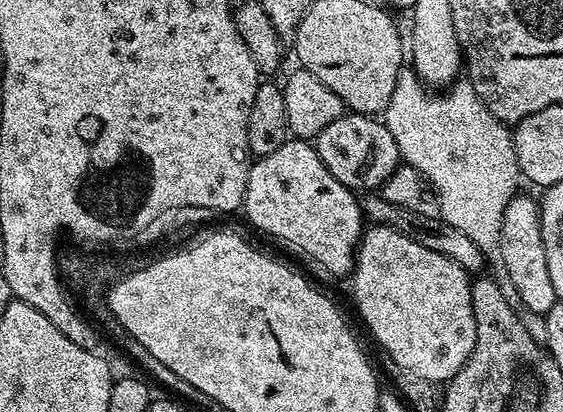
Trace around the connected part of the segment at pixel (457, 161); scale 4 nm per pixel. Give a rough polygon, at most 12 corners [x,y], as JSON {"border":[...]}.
{"border":[[401,70],[382,113],[440,218],[503,268],[522,183],[474,85]]}

